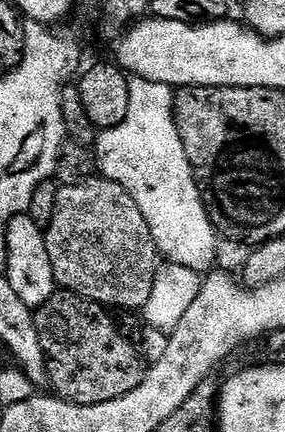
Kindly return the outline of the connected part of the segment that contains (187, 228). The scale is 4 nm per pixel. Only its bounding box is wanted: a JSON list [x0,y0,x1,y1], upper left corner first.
[95,76,219,276]

